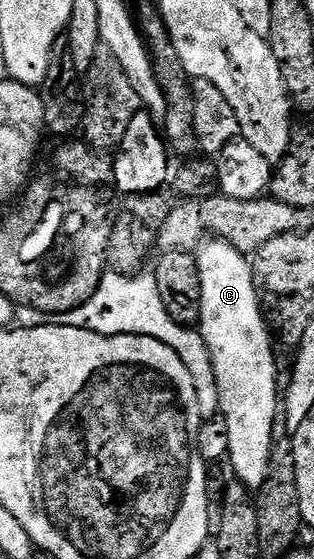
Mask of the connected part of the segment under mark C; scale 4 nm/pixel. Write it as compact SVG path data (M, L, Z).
M219 239L205 240L195 259L202 279L198 332L209 349L219 391L220 413L228 423L228 462L237 476L235 478L245 488L256 491L265 483L268 474L269 455L276 433L274 425L280 415L274 338L260 307L251 260L228 241Z

